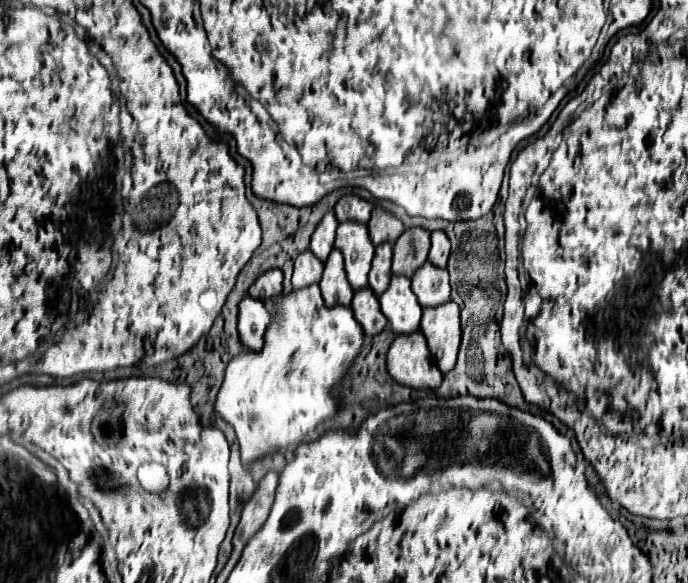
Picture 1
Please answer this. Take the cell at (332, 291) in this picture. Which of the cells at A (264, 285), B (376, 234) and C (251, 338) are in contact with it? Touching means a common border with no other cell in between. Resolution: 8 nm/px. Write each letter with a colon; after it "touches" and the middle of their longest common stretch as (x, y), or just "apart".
A: apart
B: apart
C: apart

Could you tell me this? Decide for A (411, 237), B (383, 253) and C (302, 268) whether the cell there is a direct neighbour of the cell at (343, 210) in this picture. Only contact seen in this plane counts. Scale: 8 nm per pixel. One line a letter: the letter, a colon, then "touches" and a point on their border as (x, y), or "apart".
A: apart
B: apart
C: apart

